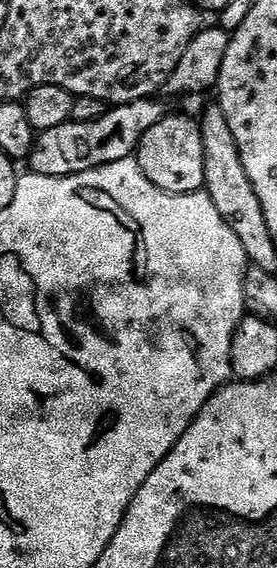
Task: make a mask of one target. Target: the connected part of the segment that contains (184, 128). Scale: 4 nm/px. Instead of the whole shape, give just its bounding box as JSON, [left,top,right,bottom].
[134,114,204,194]

